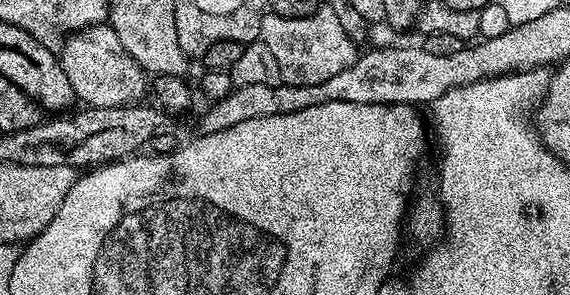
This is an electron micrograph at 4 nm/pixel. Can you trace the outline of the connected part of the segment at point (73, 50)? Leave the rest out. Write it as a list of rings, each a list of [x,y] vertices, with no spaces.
[[[108,23],[82,28],[66,37],[59,49],[59,59],[71,82],[74,97],[88,107],[136,104],[144,92],[146,95],[146,73],[123,50],[119,34],[115,34]]]

